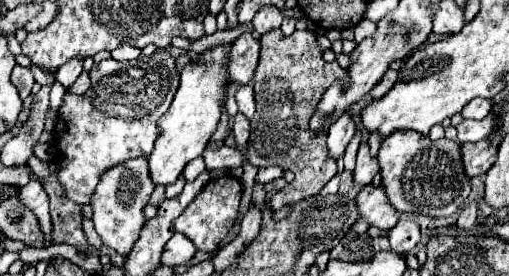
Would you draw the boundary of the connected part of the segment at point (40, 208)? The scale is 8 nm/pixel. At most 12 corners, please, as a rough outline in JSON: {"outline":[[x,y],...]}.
{"outline":[[38,179],[22,187],[20,199],[50,225],[48,195]]}

